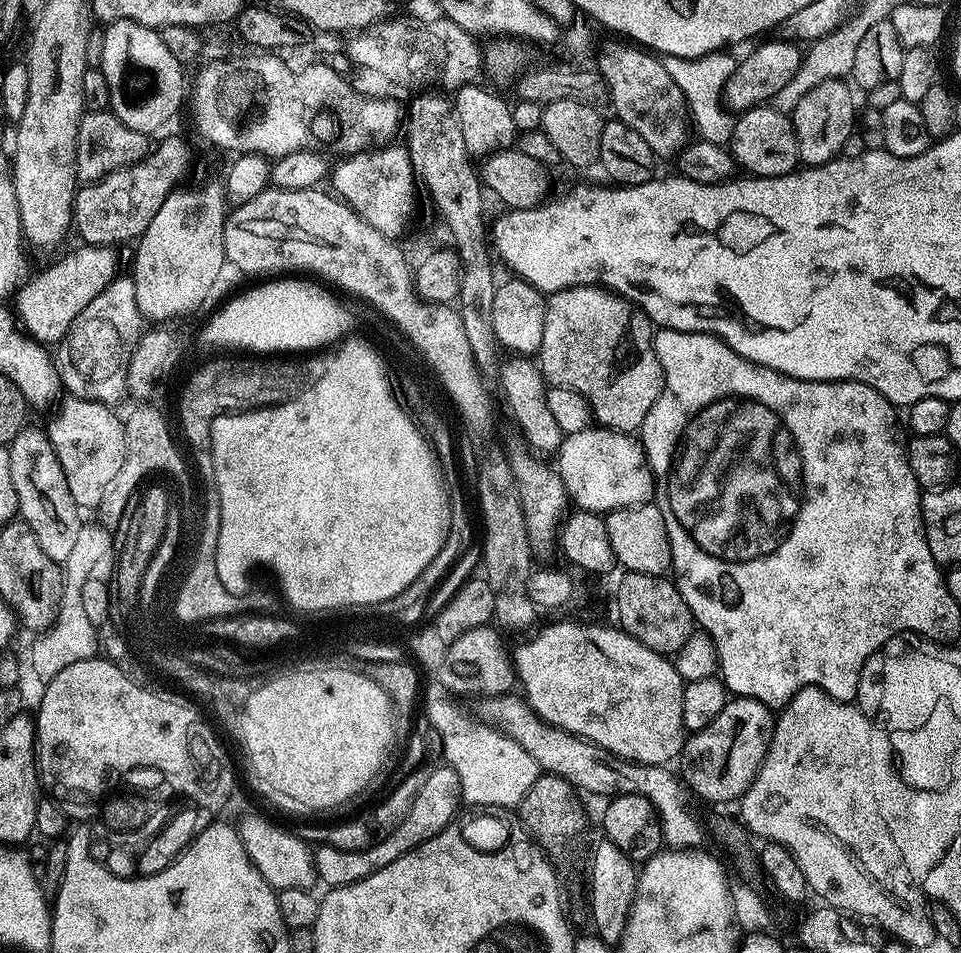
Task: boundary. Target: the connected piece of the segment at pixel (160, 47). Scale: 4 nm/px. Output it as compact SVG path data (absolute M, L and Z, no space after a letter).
M122 20L107 25L103 34L99 69L106 74L106 86L110 86L110 111L130 130L155 134L184 100L185 65L170 54L157 29Z

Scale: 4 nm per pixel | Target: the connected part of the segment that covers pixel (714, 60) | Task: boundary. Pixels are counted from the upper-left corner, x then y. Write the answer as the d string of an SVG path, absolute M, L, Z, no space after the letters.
M721 50L712 52L709 56L700 56L697 60L683 60L677 56L663 57L670 78L678 82L678 90L682 90L684 100L688 103L690 124L695 135L706 142L722 145L727 145L731 141L734 123L733 113L722 103L724 87L734 74L738 63L737 57L732 57L730 53L731 51Z

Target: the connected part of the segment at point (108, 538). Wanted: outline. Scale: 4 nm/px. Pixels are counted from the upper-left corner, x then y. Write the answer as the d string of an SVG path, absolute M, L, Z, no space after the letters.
M92 523L90 525L81 525L76 537L75 545L68 556L63 567L64 584L62 602L59 604L59 612L56 615L55 622L45 629L39 636L41 636L32 646L32 668L35 674L41 679L41 683L48 683L57 677L66 667L72 666L75 662L91 659L95 655L96 636L98 636L97 629L88 619L85 612L83 612L82 589L83 585L89 581L92 570L101 565L105 559L104 554L108 553L112 546L113 533L101 527L99 524Z

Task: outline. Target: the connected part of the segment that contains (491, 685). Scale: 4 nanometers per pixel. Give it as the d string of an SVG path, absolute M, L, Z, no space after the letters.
M483 624L474 630L466 630L462 638L458 638L454 643L447 645L443 649L443 660L438 667L440 673L440 684L448 692L457 692L460 696L493 696L499 698L509 695L517 683L516 670L513 657L510 655L510 648L504 645L504 640L495 632L495 627Z

